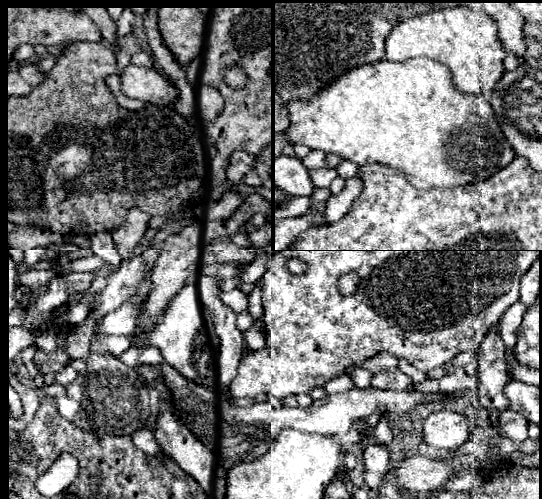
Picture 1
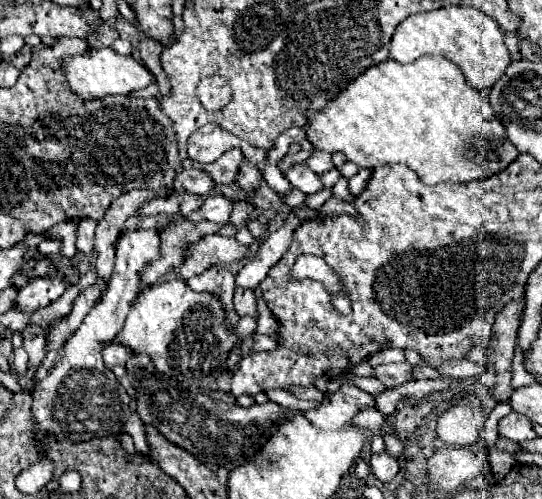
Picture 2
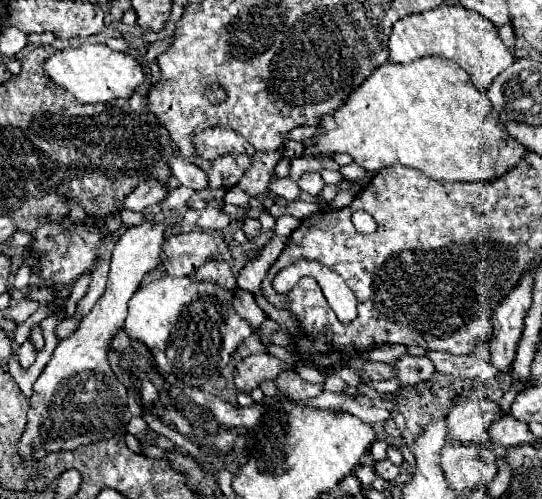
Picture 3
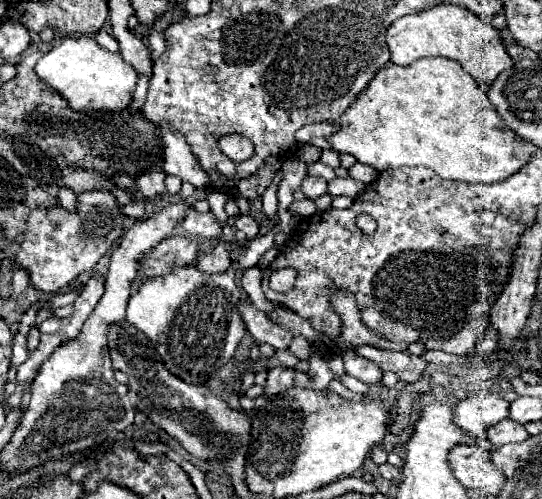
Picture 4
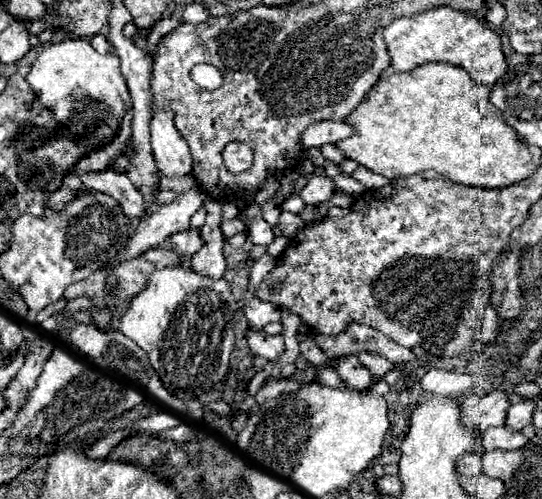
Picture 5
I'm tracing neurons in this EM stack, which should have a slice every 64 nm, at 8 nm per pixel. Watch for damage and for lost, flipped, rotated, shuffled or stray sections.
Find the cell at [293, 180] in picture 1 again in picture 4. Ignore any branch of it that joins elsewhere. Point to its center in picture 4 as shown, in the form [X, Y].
[313, 187]

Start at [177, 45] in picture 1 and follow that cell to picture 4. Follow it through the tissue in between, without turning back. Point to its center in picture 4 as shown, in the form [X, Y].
[150, 0]

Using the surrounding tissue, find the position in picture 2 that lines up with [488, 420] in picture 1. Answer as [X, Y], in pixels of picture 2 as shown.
[496, 419]

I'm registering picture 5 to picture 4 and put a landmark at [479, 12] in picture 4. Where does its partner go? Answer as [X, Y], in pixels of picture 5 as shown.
[477, 15]

